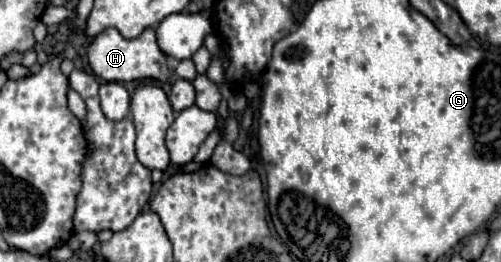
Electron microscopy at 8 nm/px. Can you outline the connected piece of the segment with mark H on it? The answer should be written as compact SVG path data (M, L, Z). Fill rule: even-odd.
M107 28L89 40L87 58L89 58L91 70L107 82L131 82L131 80L145 80L145 78L165 82L171 76L171 72L165 64L165 54L157 46L157 38L155 38L153 28L143 30L141 36L131 38L131 40L123 38L119 34L119 30Z

